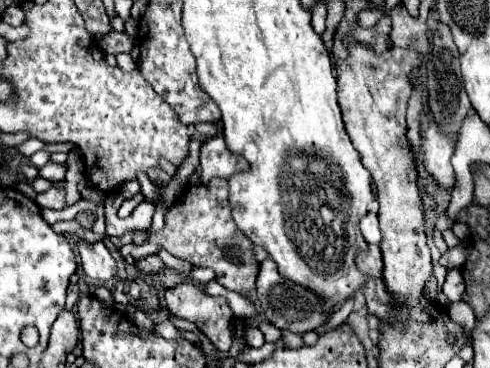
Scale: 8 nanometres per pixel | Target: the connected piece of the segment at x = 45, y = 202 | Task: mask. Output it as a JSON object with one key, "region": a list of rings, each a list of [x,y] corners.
{"region":[[[50,187],[48,191],[38,193],[36,203],[40,207],[48,207],[48,209],[64,209],[66,207],[66,189]]]}

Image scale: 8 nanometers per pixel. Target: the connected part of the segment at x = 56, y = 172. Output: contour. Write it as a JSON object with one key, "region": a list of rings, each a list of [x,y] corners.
{"region":[[[46,163],[42,169],[40,169],[40,177],[44,177],[46,181],[50,183],[58,183],[64,179],[64,173],[66,173],[66,167],[64,165],[56,165],[56,163]]]}

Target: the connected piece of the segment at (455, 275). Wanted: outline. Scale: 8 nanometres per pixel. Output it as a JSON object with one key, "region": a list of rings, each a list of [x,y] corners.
{"region":[[[450,269],[448,275],[446,275],[446,281],[444,281],[444,293],[450,301],[458,301],[462,291],[464,291],[464,277],[460,273],[460,269]]]}

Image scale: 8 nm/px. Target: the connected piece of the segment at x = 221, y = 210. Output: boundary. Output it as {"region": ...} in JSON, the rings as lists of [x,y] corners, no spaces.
{"region":[[[212,179],[208,185],[200,185],[198,189],[188,189],[178,201],[172,203],[166,213],[166,225],[162,231],[150,233],[144,245],[124,245],[119,251],[122,257],[131,255],[134,259],[154,255],[158,247],[164,247],[174,257],[186,259],[196,267],[210,267],[216,273],[220,285],[230,291],[238,291],[248,295],[254,291],[254,281],[258,275],[258,261],[254,259],[254,243],[240,231],[230,213],[228,201],[228,181]]]}

